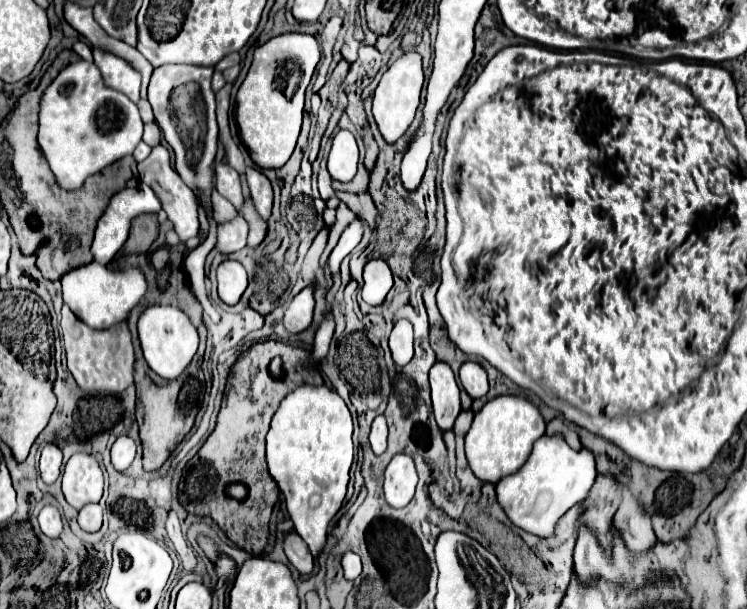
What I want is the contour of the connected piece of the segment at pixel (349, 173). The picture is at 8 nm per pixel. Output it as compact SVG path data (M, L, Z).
M340 130L332 140L332 150L328 156L330 176L338 182L350 182L356 176L358 166L358 146L348 130Z

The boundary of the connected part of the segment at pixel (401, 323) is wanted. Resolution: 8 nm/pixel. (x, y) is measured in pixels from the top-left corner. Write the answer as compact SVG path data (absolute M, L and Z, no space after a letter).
M398 320L392 328L392 334L390 334L392 358L398 366L406 366L412 360L412 356L414 356L412 342L414 342L412 324L408 320Z

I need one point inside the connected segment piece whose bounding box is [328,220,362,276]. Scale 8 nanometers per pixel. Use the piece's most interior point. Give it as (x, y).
(352, 235)

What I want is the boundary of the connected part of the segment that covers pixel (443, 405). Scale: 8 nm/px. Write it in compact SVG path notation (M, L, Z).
M436 362L430 370L432 410L440 430L452 430L456 416L460 414L460 388L454 372L448 364Z

